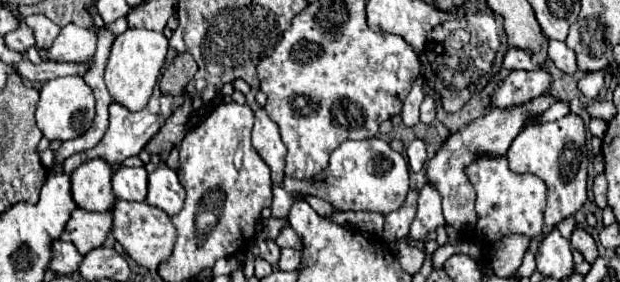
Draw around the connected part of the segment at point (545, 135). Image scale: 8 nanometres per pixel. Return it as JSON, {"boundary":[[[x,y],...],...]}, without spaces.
{"boundary":[[[567,113],[565,117],[545,123],[527,125],[511,143],[507,151],[509,167],[515,173],[539,175],[547,185],[547,211],[545,225],[551,229],[555,223],[573,215],[585,203],[587,195],[587,147],[585,147],[585,123],[579,115]]]}

